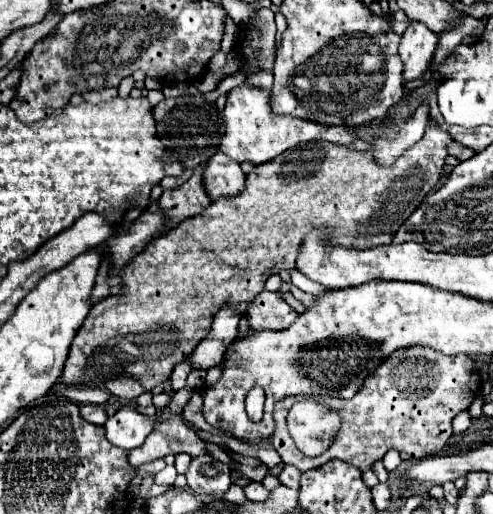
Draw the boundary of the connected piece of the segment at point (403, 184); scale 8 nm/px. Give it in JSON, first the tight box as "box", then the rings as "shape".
{"box":[63,122,453,390],"shape":[[[429,122],[425,136],[389,168],[381,168],[369,152],[355,152],[347,146],[325,140],[295,146],[271,162],[253,166],[239,198],[219,198],[217,202],[211,202],[211,206],[207,206],[199,216],[183,220],[177,228],[153,240],[129,266],[125,266],[121,274],[123,294],[97,302],[79,328],[69,350],[69,362],[63,370],[65,384],[77,388],[103,388],[105,380],[117,378],[121,372],[129,372],[147,390],[153,390],[157,384],[165,382],[171,376],[173,366],[183,362],[205,338],[211,318],[223,302],[235,302],[245,316],[247,306],[265,290],[265,280],[271,274],[295,268],[299,246],[313,228],[327,230],[335,246],[367,250],[379,244],[391,244],[395,230],[399,230],[399,226],[435,188],[447,158],[449,142],[453,140],[445,126]]]}

